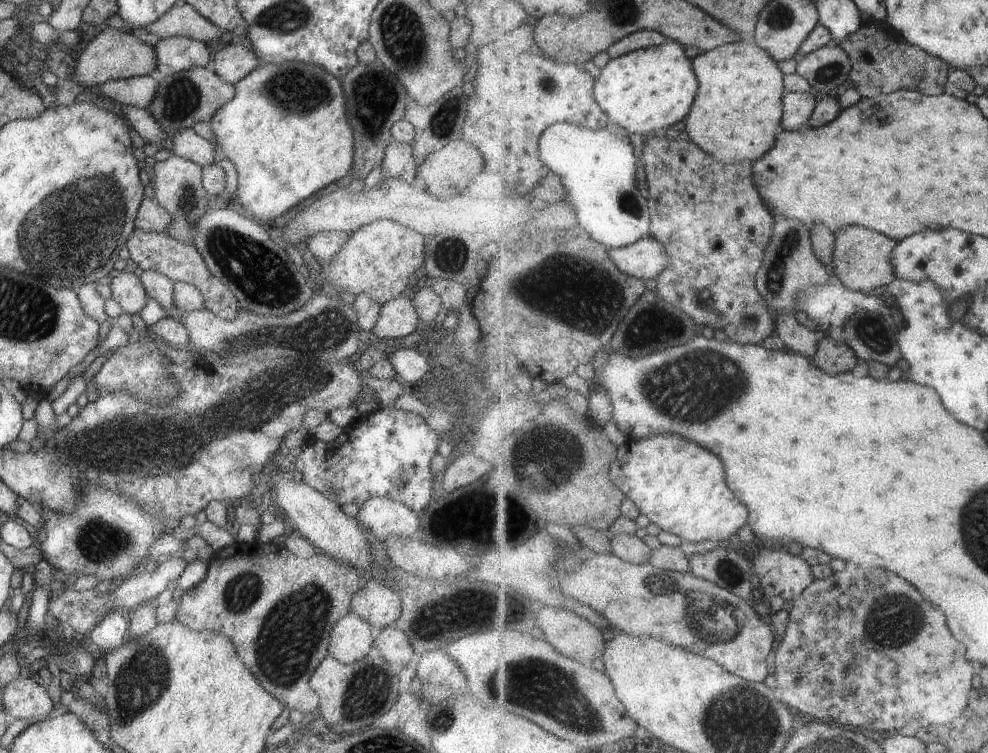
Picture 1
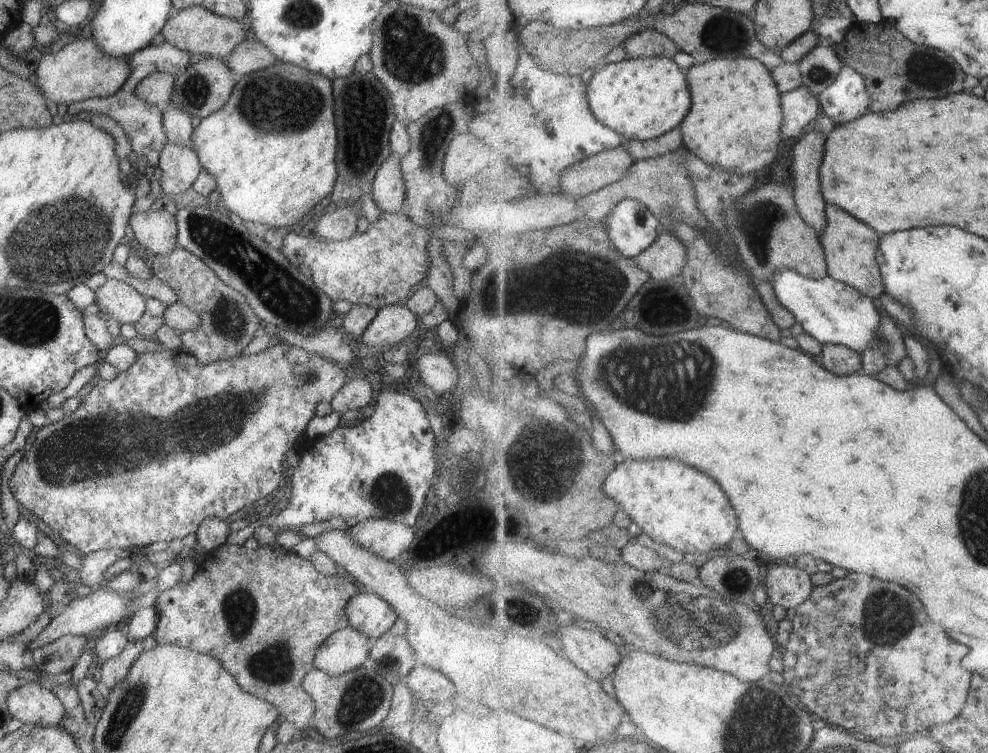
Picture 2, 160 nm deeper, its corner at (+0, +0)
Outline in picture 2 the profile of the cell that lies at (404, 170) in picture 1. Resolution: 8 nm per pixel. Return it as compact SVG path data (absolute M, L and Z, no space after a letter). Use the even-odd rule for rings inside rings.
M390 153L375 174L372 189L373 202L380 212L397 213L405 196L401 173L401 156Z

